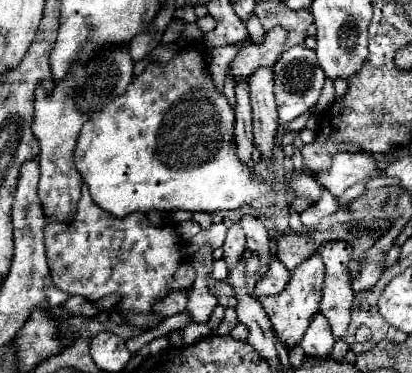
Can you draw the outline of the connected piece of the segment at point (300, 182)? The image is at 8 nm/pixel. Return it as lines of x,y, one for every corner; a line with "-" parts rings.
293,171
293,179
289,183
289,191
295,197
309,197
309,199
317,201
325,189
311,175
307,175
303,171

